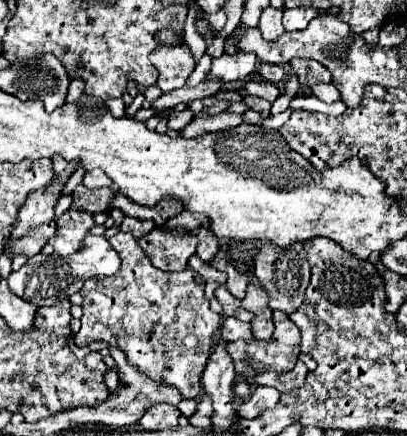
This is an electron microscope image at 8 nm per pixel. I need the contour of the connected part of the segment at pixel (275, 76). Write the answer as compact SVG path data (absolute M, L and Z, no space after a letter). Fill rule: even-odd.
M260 63L258 75L264 77L264 81L280 83L282 77L284 77L284 69L282 69L282 67L276 67L276 65L270 65L270 63Z

